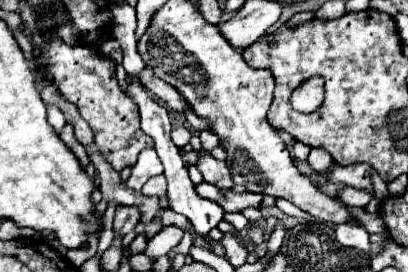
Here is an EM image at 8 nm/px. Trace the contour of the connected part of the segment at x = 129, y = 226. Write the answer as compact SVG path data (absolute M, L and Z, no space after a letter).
M118 206L116 218L114 218L114 232L116 234L128 234L134 230L134 226L140 222L142 212L136 206Z

